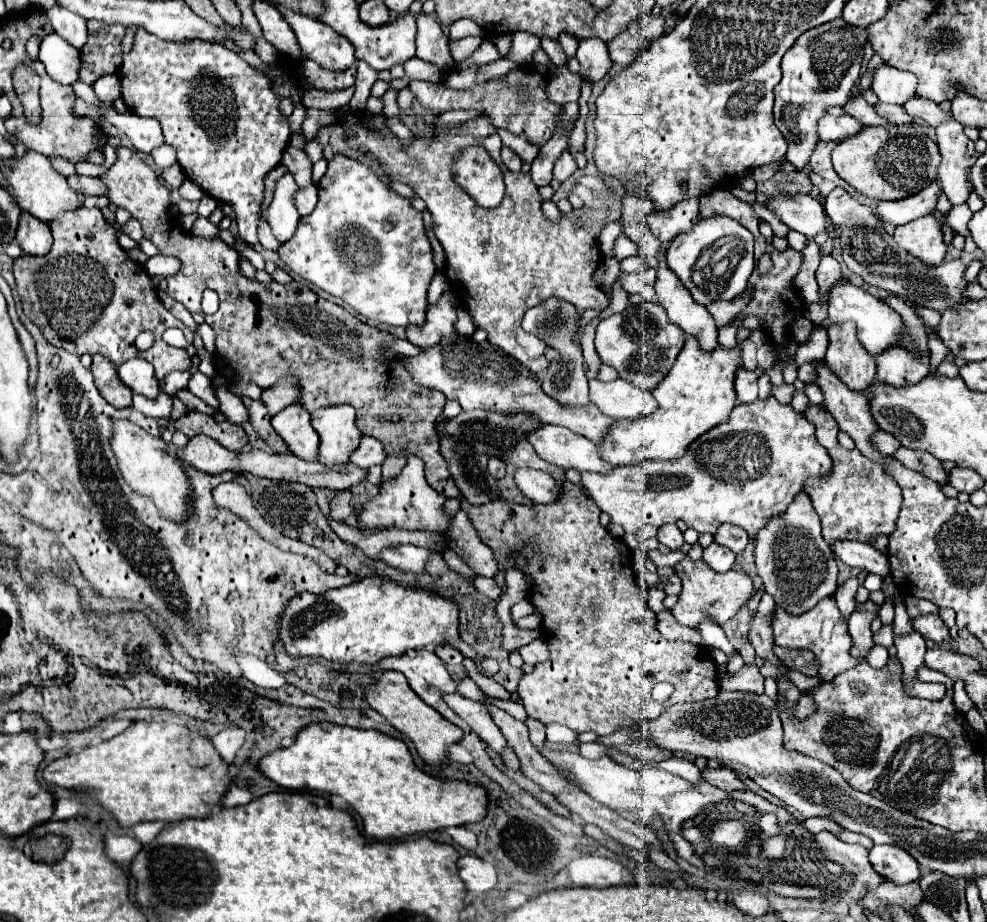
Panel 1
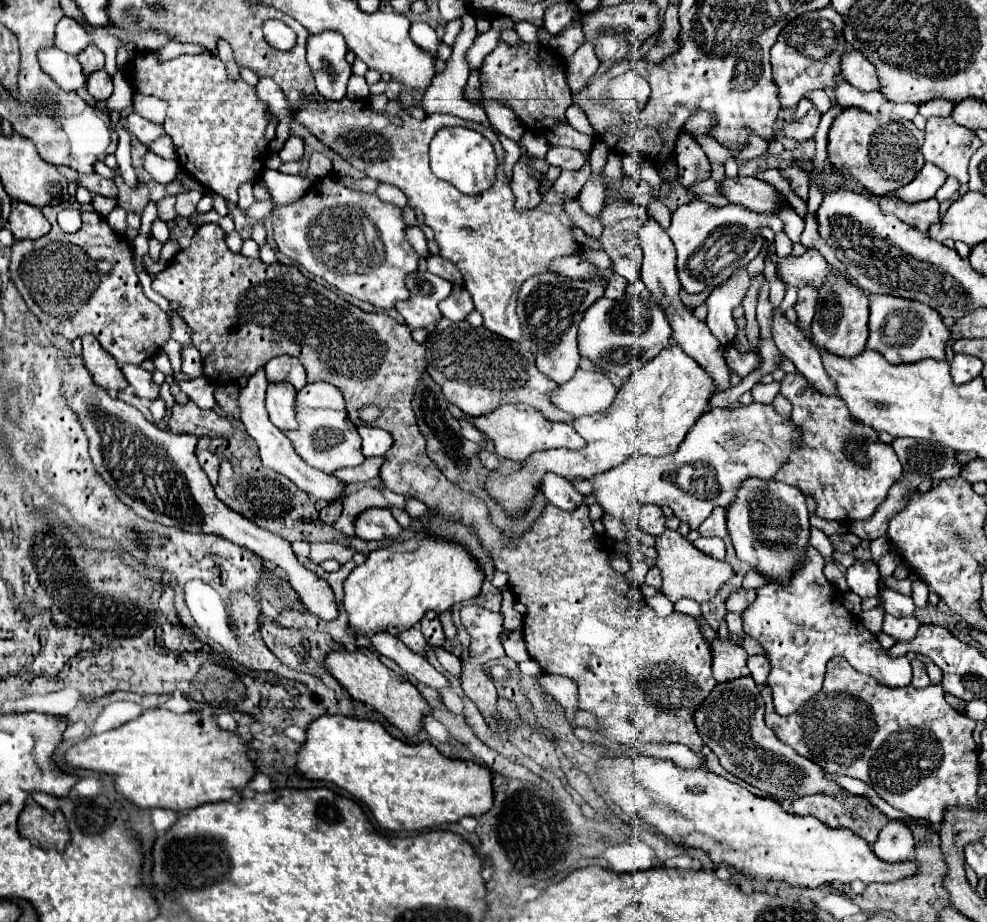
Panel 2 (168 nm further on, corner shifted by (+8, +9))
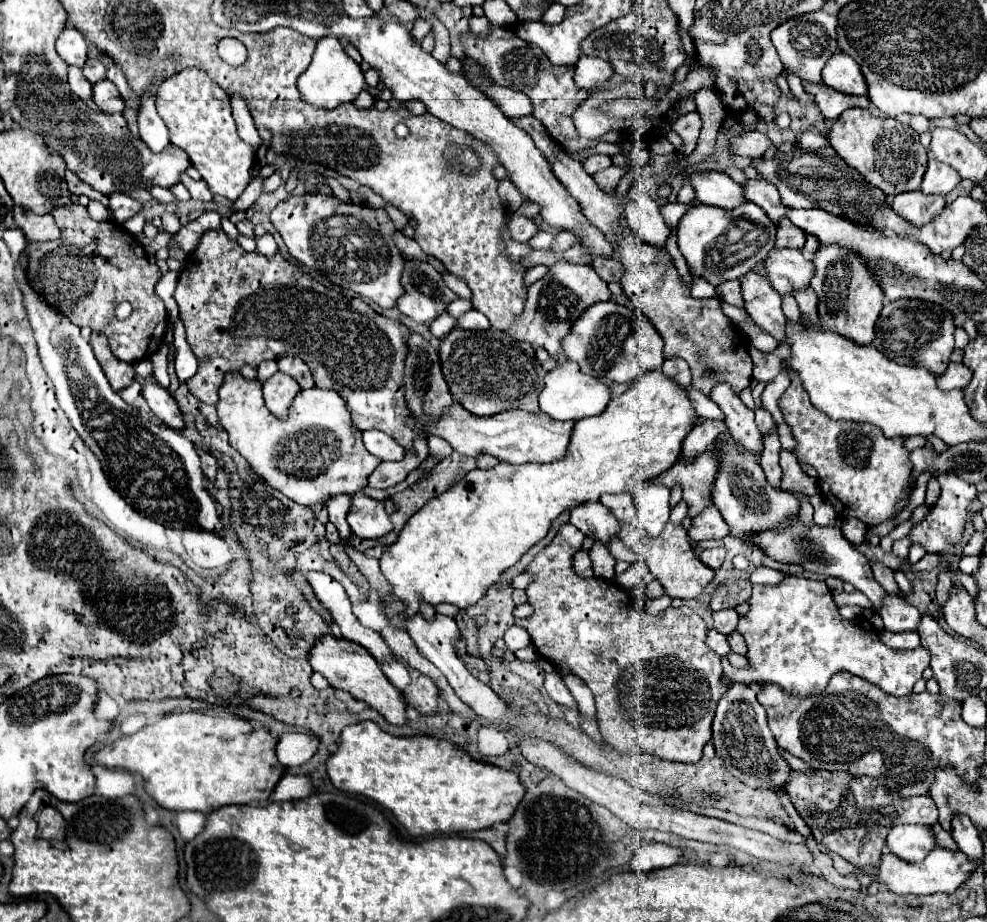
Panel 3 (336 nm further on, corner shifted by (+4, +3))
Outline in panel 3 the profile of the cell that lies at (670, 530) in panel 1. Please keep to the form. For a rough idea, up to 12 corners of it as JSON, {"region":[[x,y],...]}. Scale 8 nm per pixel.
{"region":[[648,482],[632,496],[640,526],[658,536],[670,516],[670,490]]}

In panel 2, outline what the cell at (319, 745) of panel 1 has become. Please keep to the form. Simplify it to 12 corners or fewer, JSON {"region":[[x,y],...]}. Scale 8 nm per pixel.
{"region":[[320,716],[296,772],[410,832],[482,816],[492,774]]}

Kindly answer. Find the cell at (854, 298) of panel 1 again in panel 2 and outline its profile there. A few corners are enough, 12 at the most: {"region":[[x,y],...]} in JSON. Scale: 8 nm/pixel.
{"region":[[818,250],[780,262],[786,286],[824,284],[830,264]]}

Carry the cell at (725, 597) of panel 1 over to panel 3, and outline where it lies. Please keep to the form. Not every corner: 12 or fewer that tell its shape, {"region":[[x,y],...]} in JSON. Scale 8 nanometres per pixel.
{"region":[[622,522],[618,536],[670,598],[696,598],[714,572],[682,526],[652,538]]}

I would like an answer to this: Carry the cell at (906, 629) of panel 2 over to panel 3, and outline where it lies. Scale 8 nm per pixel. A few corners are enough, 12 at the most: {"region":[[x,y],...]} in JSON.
{"region":[[886,594],[878,614],[890,632],[916,630],[920,612]]}

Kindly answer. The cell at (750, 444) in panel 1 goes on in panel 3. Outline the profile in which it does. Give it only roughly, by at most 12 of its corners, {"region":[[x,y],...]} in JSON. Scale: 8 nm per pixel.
{"region":[[704,452],[694,464],[658,476],[668,488],[680,484],[688,514],[712,502],[710,494],[720,458]]}

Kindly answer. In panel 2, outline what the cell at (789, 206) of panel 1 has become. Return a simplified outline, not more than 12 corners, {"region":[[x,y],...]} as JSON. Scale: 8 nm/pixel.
{"region":[[756,176],[726,178],[730,202],[776,216],[790,206],[772,184]]}

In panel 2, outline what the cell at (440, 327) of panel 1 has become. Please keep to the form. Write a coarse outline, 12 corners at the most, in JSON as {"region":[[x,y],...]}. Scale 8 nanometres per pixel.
{"region":[[430,272],[408,276],[410,300],[396,302],[414,330],[442,318],[452,282]]}

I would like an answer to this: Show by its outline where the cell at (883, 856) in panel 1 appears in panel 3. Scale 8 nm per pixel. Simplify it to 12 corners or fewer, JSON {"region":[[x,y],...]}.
{"region":[[894,826],[888,850],[920,862],[936,848],[928,826]]}

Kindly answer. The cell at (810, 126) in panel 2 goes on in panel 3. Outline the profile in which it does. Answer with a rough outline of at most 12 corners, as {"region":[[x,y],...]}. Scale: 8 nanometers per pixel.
{"region":[[758,130],[730,138],[736,156],[760,158],[772,142]]}

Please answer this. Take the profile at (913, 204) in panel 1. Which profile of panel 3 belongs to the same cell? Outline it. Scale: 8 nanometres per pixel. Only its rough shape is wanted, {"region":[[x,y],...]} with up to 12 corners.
{"region":[[930,158],[920,190],[946,196],[962,180],[952,166]]}

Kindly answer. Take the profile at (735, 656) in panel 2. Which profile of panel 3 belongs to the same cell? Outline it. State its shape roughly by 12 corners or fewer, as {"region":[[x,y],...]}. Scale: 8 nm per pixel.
{"region":[[708,630],[706,644],[718,656],[730,652],[728,640],[716,630]]}

